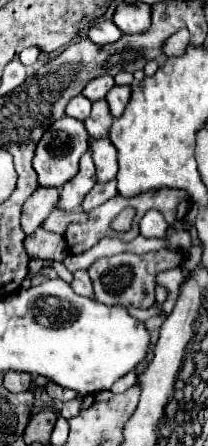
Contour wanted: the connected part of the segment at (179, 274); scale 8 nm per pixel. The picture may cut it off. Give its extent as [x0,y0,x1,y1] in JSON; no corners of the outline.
[158,268,188,316]

